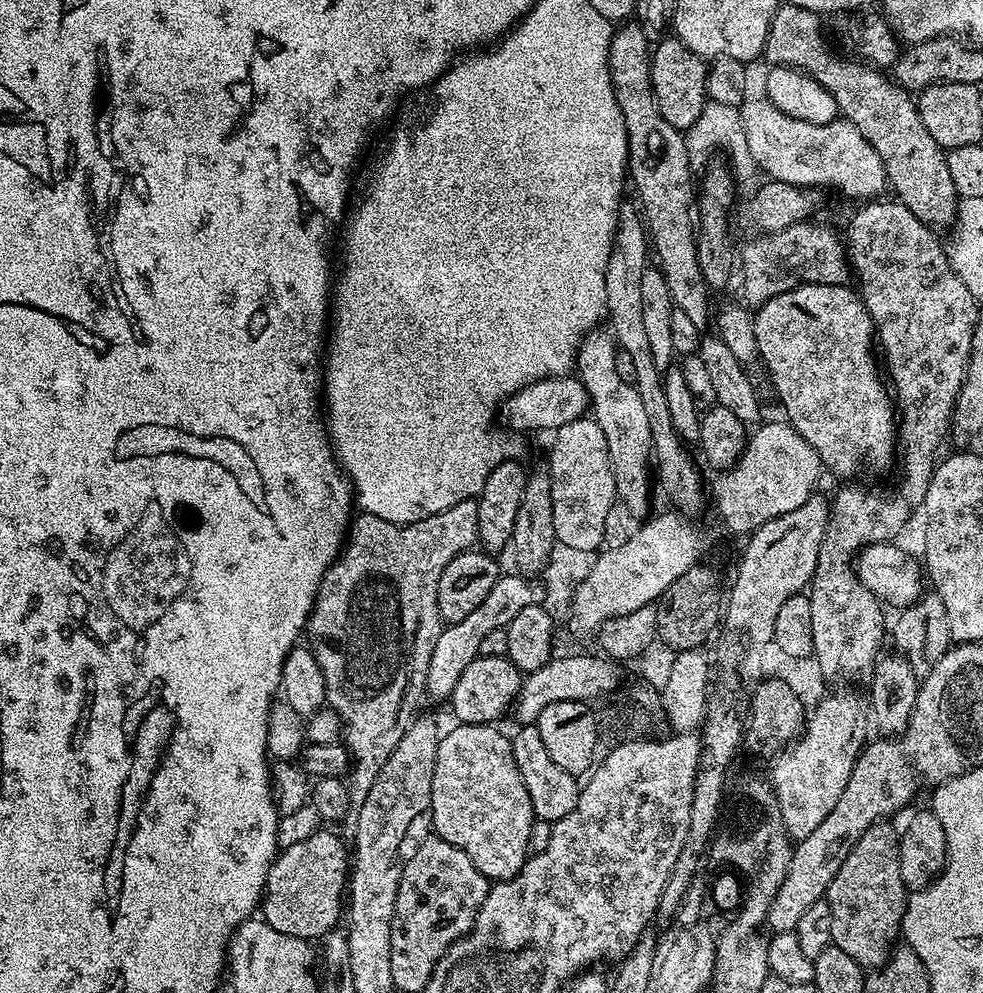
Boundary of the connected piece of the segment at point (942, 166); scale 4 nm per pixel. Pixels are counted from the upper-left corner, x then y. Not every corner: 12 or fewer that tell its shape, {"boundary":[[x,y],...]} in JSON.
{"boundary":[[781,3],[763,59],[813,76],[882,158],[887,187],[940,230],[958,203],[913,93]]}

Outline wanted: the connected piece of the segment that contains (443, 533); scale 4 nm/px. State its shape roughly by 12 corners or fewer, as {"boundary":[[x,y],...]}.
{"boundary":[[475,499],[413,524],[360,512],[306,644],[353,806],[398,746],[442,627],[438,578]]}

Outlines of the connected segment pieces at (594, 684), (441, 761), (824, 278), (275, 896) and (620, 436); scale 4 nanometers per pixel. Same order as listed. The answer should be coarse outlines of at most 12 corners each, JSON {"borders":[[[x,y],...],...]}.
{"borders":[[[603,655],[560,656],[523,677],[514,713],[596,702],[620,684]],[[496,724],[441,735],[432,832],[489,882],[528,861],[534,819]],[[801,222],[739,249],[743,299],[849,283],[845,241]],[[319,830],[281,847],[262,918],[319,941],[341,923],[349,845]],[[611,331],[589,332],[574,372],[606,436],[619,503],[649,515],[650,422],[616,369]]]}

